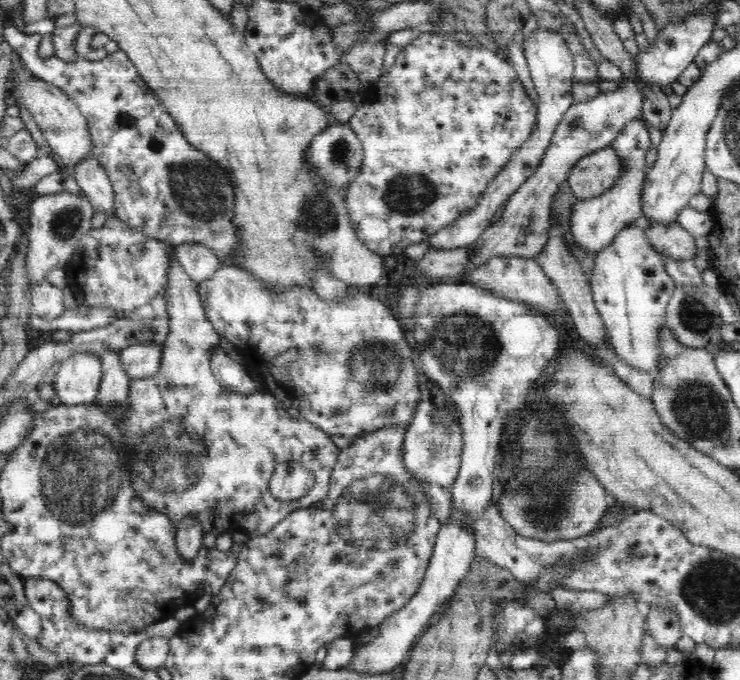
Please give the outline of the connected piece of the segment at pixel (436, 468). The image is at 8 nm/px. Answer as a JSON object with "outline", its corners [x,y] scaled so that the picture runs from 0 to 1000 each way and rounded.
{"outline":[[[570,591],[547,635],[543,675],[549,693],[581,713],[608,719],[622,694],[624,660],[623,626],[614,624],[603,606],[584,603],[584,591]]]}

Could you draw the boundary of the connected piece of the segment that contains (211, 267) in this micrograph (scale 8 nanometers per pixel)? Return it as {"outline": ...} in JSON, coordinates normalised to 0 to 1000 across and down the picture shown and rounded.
{"outline":[[[254,356],[236,365],[241,387],[251,399],[253,407],[265,416],[284,409],[299,390],[297,382],[274,359]]]}

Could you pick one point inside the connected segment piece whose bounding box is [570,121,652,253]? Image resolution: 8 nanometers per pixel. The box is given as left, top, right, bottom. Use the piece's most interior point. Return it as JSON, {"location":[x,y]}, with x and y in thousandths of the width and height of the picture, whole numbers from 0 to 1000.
{"location":[803,328]}

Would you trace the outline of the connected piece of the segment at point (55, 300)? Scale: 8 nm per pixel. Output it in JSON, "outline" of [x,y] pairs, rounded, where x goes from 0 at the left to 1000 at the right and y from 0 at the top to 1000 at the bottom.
{"outline":[[[59,412],[42,424],[43,457],[62,471],[74,469],[84,465],[86,459],[86,435],[84,425],[78,425],[65,413]]]}

